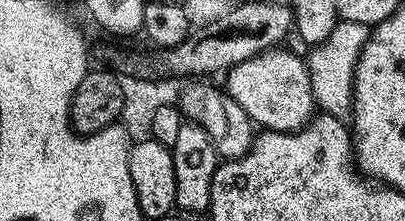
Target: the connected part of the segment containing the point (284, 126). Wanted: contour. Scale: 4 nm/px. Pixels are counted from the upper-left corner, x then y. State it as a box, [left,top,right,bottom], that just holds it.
[228,49,316,133]

